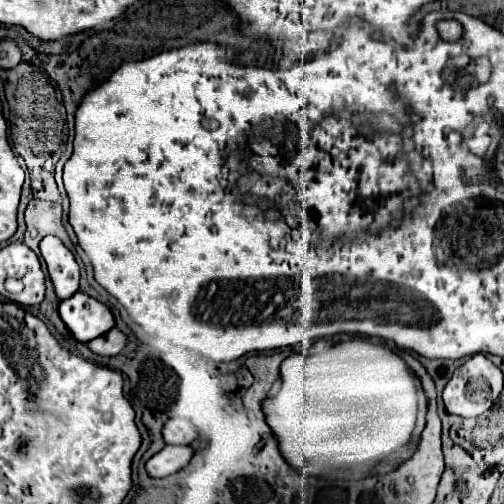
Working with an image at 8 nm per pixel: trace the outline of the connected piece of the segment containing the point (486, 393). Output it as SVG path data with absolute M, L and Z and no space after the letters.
M483 353L471 355L451 377L447 387L443 389L445 409L459 417L479 417L487 409L493 407L499 393L503 389L503 373L497 365L493 365Z

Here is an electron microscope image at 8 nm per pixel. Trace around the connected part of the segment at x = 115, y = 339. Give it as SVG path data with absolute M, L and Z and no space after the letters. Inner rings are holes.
M111 329L109 333L105 333L103 337L97 337L93 341L89 341L89 349L97 355L105 355L105 357L111 357L111 355L117 355L123 351L127 343L127 335L121 333L119 329Z

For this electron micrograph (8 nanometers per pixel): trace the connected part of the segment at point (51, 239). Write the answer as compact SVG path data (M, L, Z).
M47 235L41 241L41 255L47 263L49 277L55 285L55 293L59 299L71 297L79 289L79 265L73 253L63 245L63 241L55 235Z

